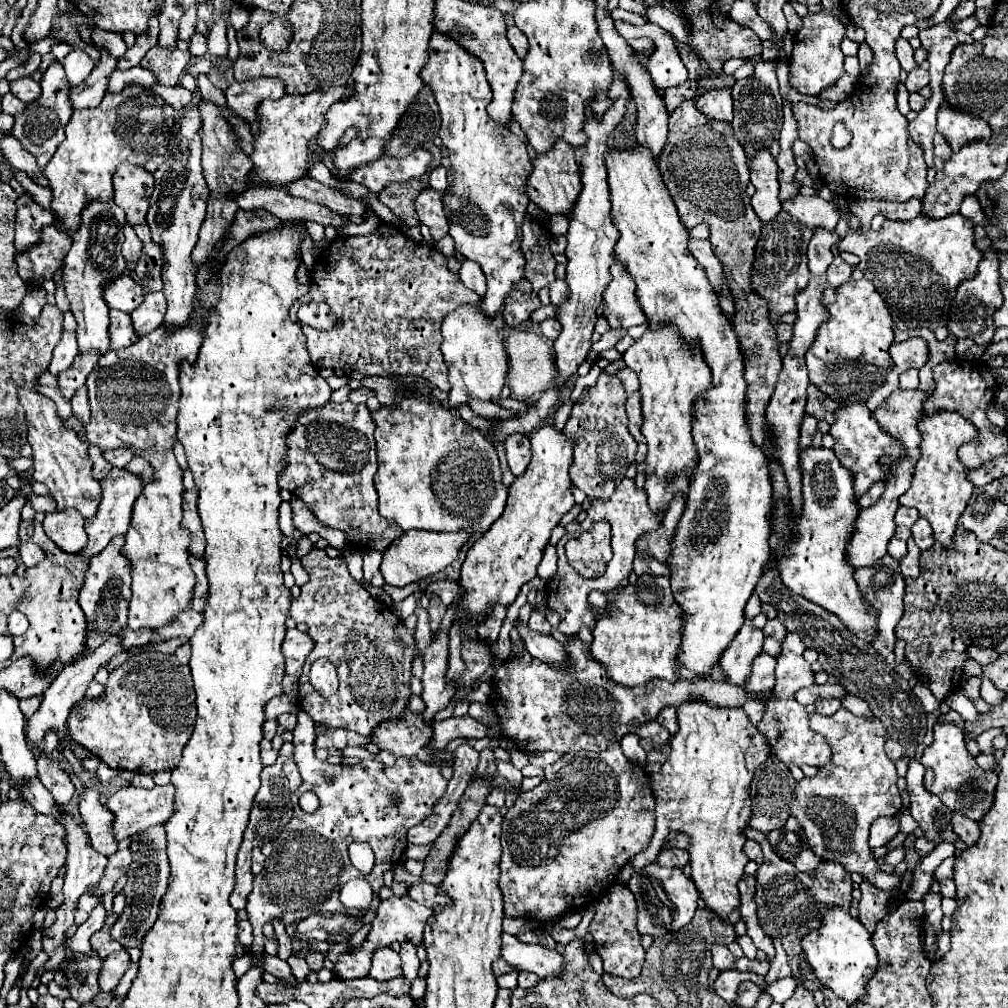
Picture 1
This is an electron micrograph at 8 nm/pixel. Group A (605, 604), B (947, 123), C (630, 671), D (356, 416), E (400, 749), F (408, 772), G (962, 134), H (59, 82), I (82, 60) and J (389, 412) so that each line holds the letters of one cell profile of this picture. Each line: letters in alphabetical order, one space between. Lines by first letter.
A C
B G
D
E
F
H
I
J

